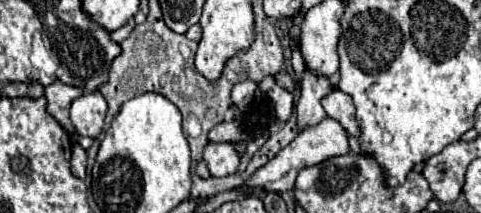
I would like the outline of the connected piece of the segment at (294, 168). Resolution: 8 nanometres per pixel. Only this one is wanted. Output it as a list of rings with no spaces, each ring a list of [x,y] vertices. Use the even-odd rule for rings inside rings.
[[[326,117],[316,127],[304,129],[292,143],[288,143],[284,149],[280,149],[276,153],[276,157],[272,157],[266,165],[256,169],[254,175],[238,189],[244,193],[246,193],[246,189],[262,189],[262,191],[274,191],[274,193],[290,191],[290,189],[294,189],[294,181],[296,181],[296,175],[300,173],[300,169],[318,165],[318,163],[322,163],[330,157],[336,157],[336,155],[346,155],[348,151],[350,151],[350,147],[348,147],[346,129],[336,119]]]

